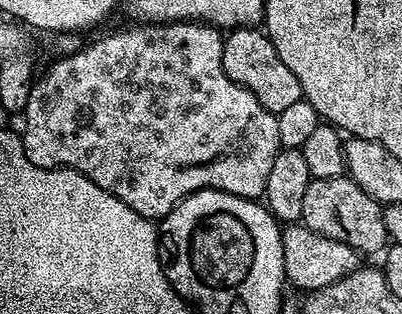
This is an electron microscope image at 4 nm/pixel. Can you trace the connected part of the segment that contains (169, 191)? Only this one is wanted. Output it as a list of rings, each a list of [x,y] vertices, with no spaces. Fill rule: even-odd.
[[[177,21],[173,27],[135,27],[139,29],[123,29],[119,33],[119,37],[99,37],[95,41],[95,45],[91,45],[87,49],[87,53],[76,51],[70,54],[67,61],[59,61],[55,65],[55,69],[51,69],[47,73],[47,77],[40,76],[37,83],[31,86],[31,102],[26,105],[21,114],[23,120],[23,129],[21,128],[21,136],[23,138],[23,150],[25,155],[31,158],[31,162],[39,165],[42,169],[53,169],[56,167],[70,167],[78,171],[78,173],[86,173],[90,181],[95,181],[97,187],[101,187],[105,191],[109,191],[113,195],[117,195],[121,199],[121,203],[125,203],[129,207],[133,207],[133,211],[142,213],[144,217],[152,219],[162,219],[167,216],[169,211],[173,211],[175,205],[180,205],[185,197],[190,193],[196,193],[199,189],[223,189],[227,193],[232,193],[238,197],[250,197],[259,199],[263,197],[263,183],[269,179],[269,167],[271,166],[271,158],[277,156],[280,151],[279,136],[277,135],[277,116],[272,115],[267,109],[261,107],[261,103],[255,101],[255,96],[247,91],[245,87],[233,85],[227,77],[223,76],[223,37],[217,35],[216,30],[211,27],[201,27],[197,21]]]

